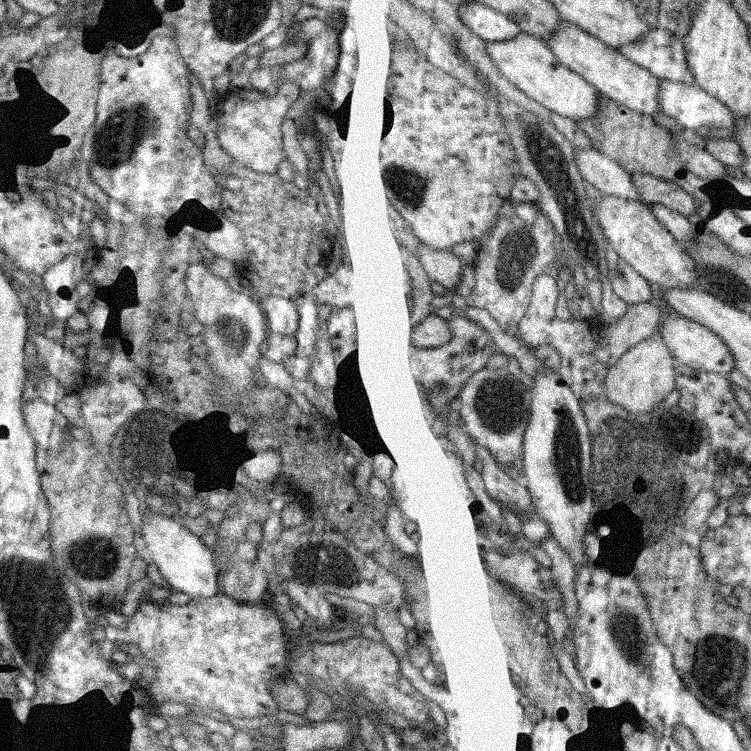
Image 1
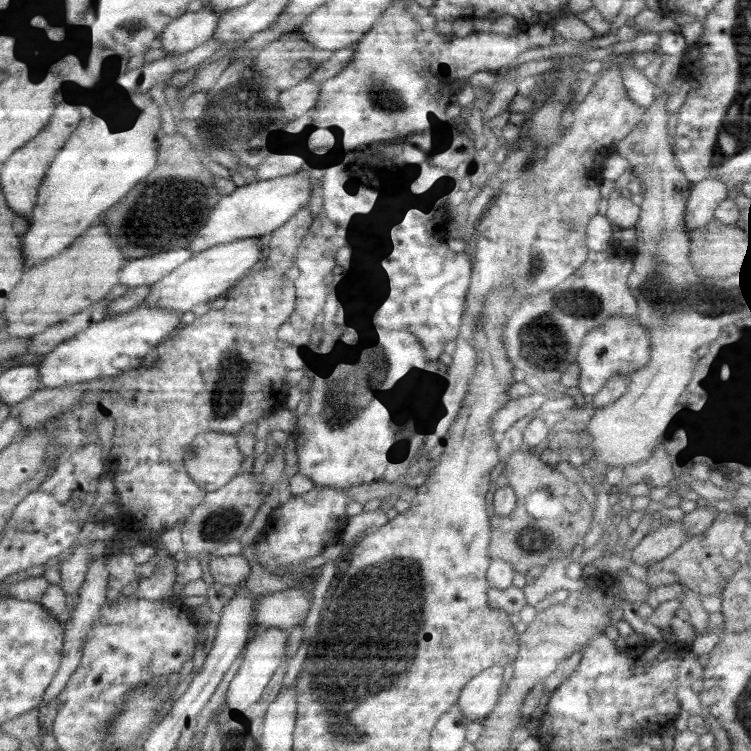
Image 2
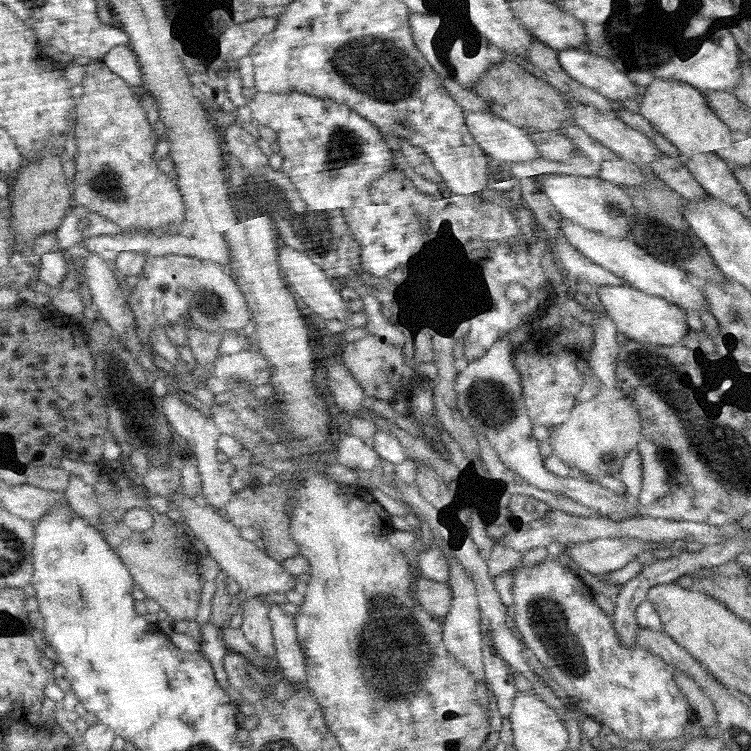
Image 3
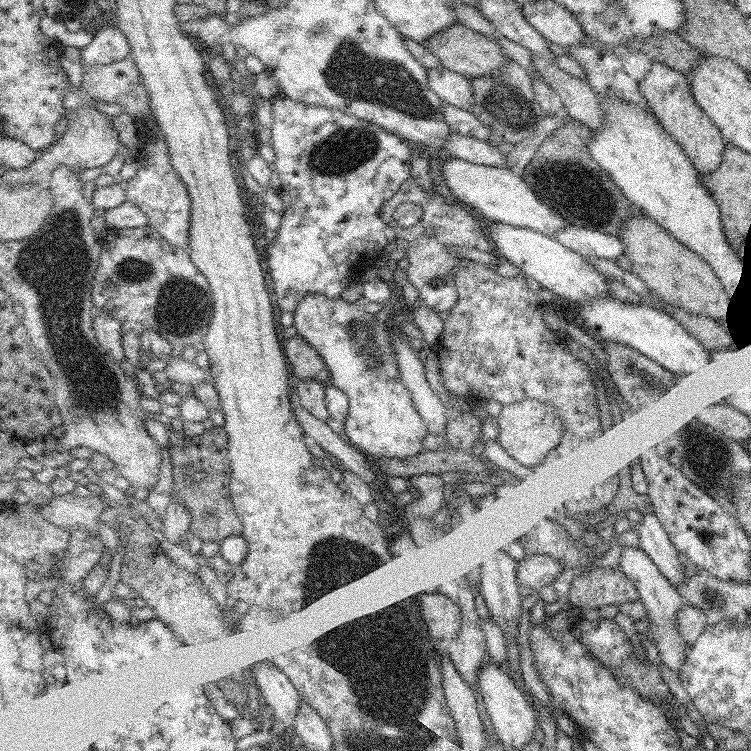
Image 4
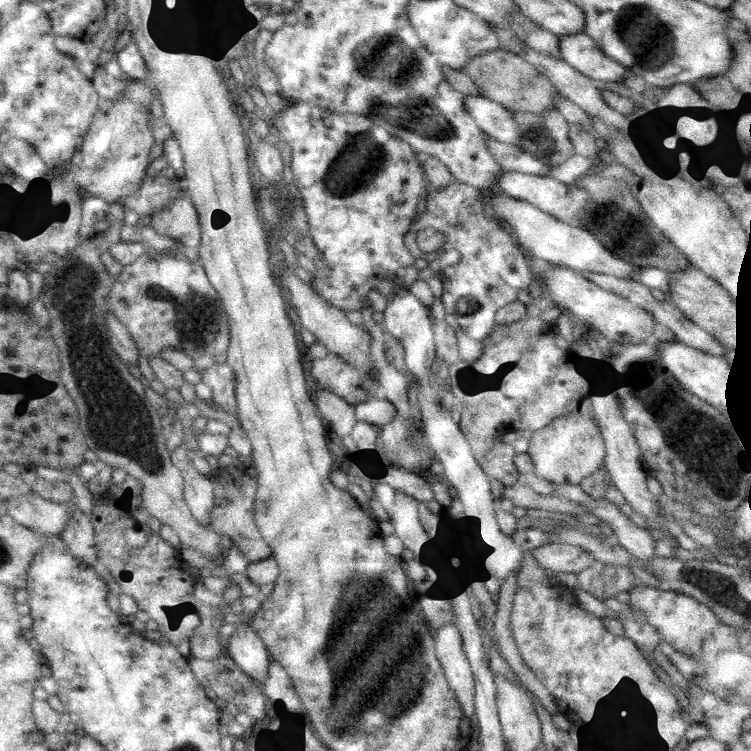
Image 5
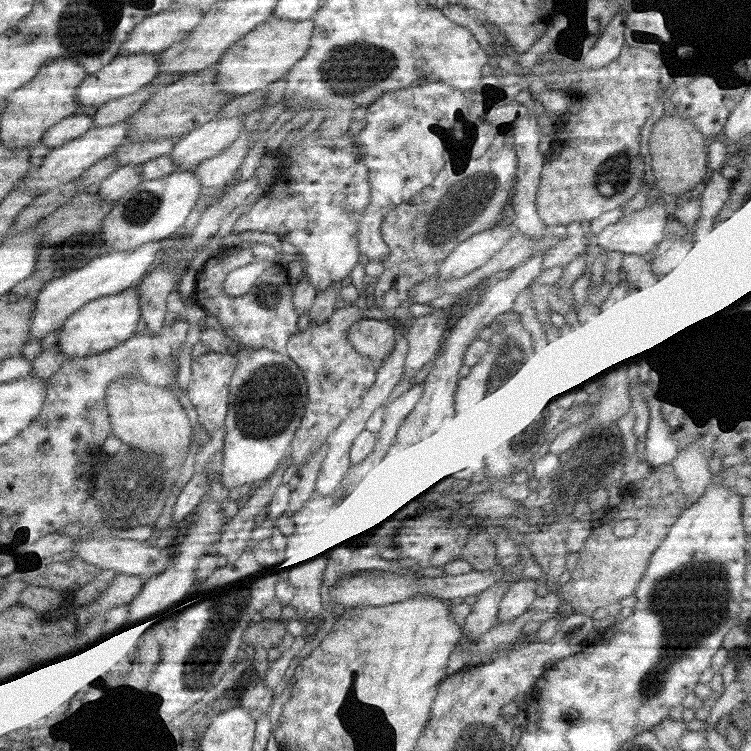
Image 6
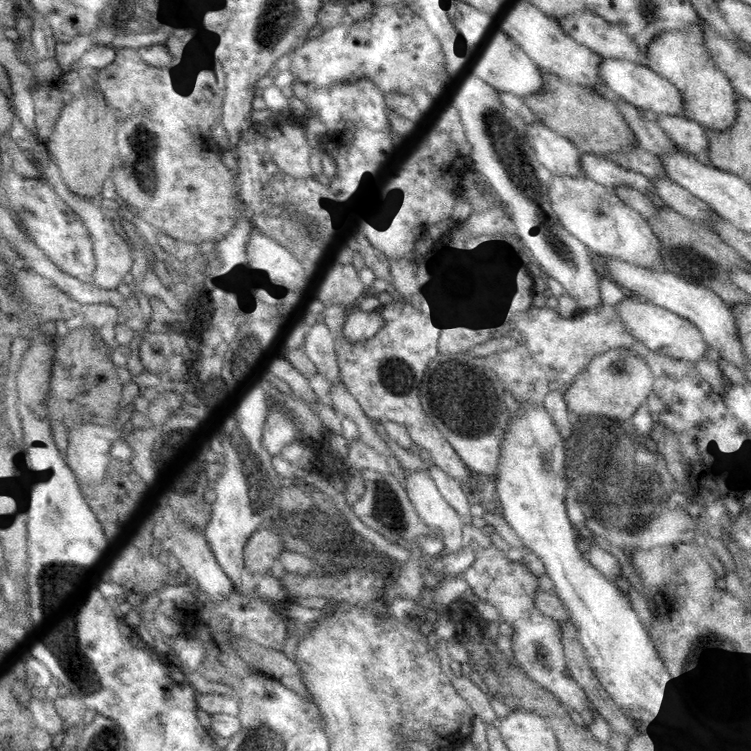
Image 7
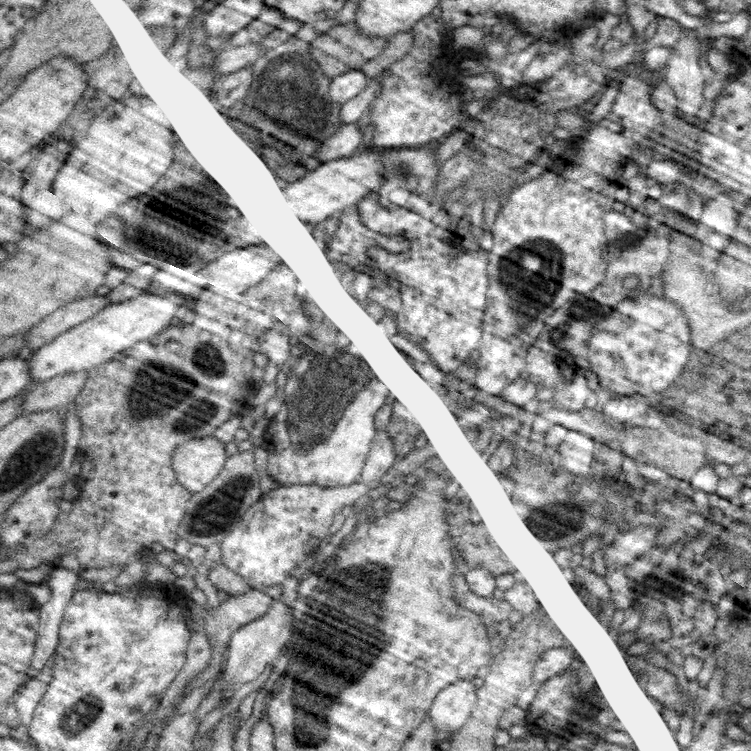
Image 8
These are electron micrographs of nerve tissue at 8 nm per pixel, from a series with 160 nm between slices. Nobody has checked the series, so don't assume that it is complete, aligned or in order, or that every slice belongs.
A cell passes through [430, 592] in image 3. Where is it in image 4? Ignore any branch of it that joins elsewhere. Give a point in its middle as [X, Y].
[440, 616]

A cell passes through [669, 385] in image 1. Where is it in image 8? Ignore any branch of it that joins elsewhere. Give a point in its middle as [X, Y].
[196, 463]

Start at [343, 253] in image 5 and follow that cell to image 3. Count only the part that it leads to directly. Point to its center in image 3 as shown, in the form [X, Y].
[332, 156]

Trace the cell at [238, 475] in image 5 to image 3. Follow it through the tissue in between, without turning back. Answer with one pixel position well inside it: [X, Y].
[261, 506]

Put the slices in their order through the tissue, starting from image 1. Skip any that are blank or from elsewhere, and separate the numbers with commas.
1, 7, 6, 3, 5, 4, 2, 8

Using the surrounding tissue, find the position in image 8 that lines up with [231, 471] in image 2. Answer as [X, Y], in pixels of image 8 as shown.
[207, 472]

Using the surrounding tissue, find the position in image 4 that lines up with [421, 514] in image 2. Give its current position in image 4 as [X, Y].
[308, 490]

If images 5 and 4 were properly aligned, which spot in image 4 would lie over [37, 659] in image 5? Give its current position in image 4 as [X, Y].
[37, 641]

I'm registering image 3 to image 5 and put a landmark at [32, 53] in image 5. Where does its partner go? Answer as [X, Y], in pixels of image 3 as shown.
[16, 56]

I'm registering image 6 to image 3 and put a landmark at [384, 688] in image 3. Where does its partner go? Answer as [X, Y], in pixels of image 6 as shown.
[378, 681]

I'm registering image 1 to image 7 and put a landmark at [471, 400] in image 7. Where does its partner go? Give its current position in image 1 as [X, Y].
[507, 406]

